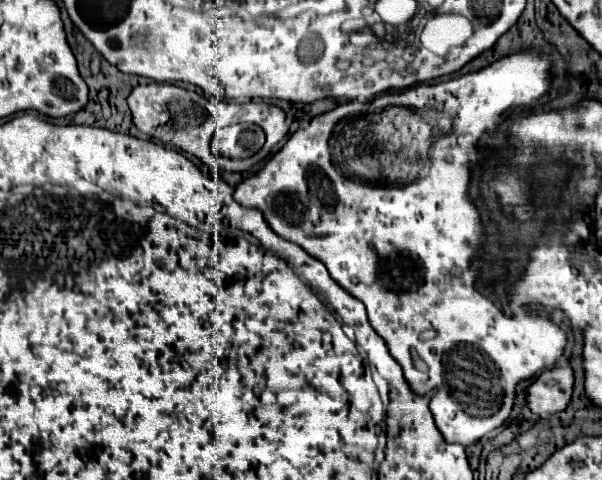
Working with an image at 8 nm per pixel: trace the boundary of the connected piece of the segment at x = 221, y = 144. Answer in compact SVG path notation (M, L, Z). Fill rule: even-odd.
M239 122L215 132L211 146L219 156L247 158L253 156L265 142L265 134L257 124Z

